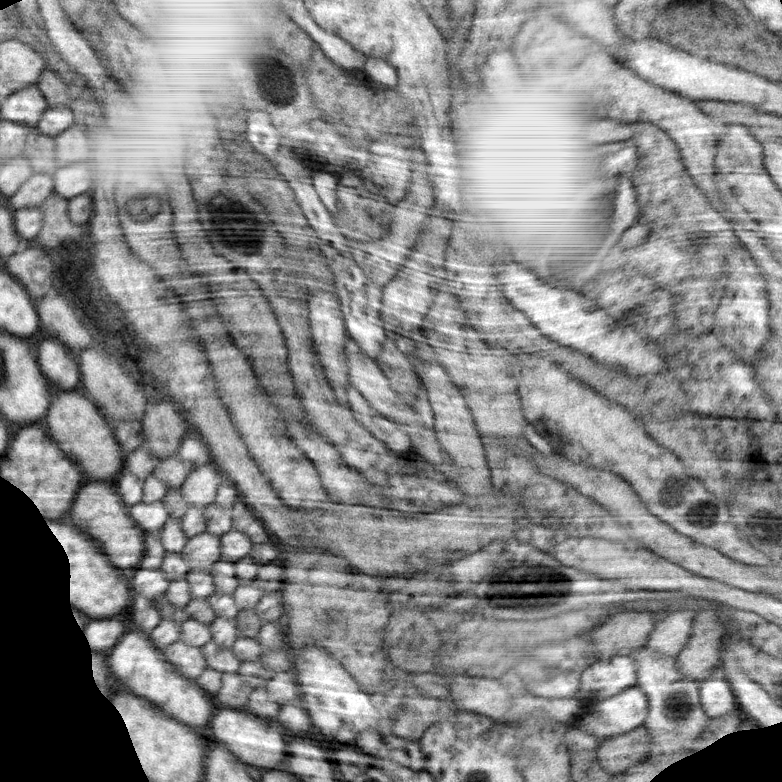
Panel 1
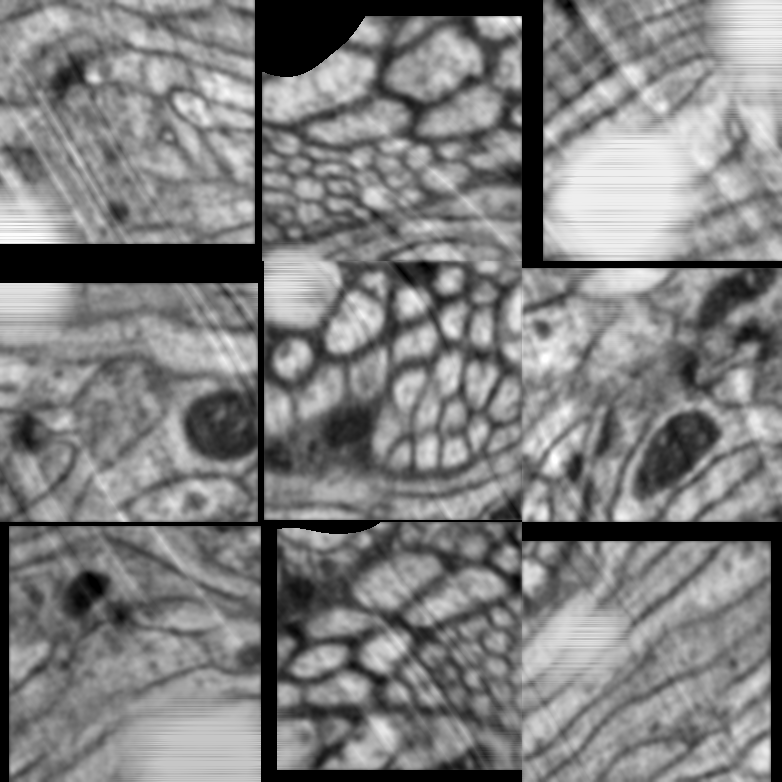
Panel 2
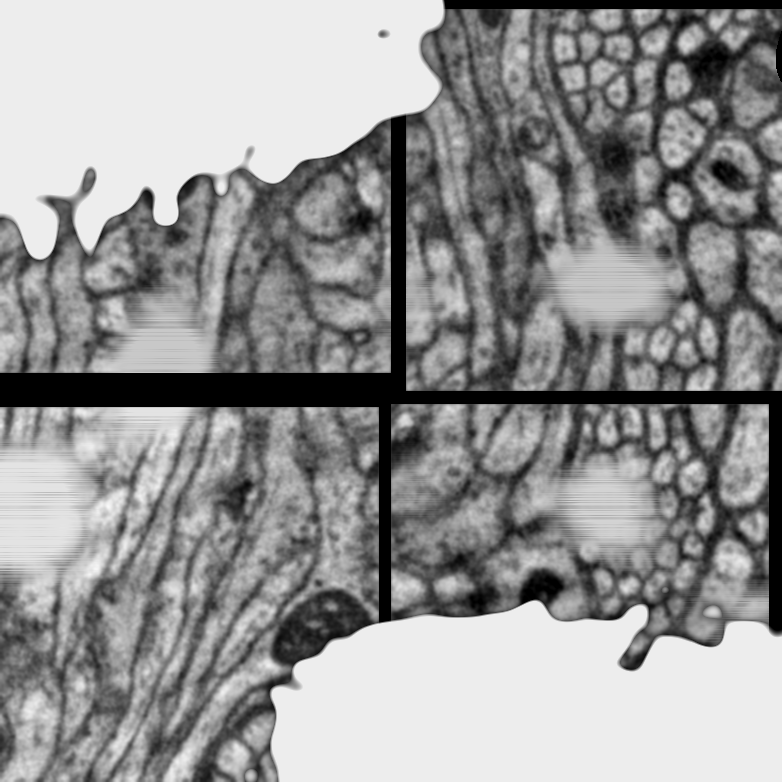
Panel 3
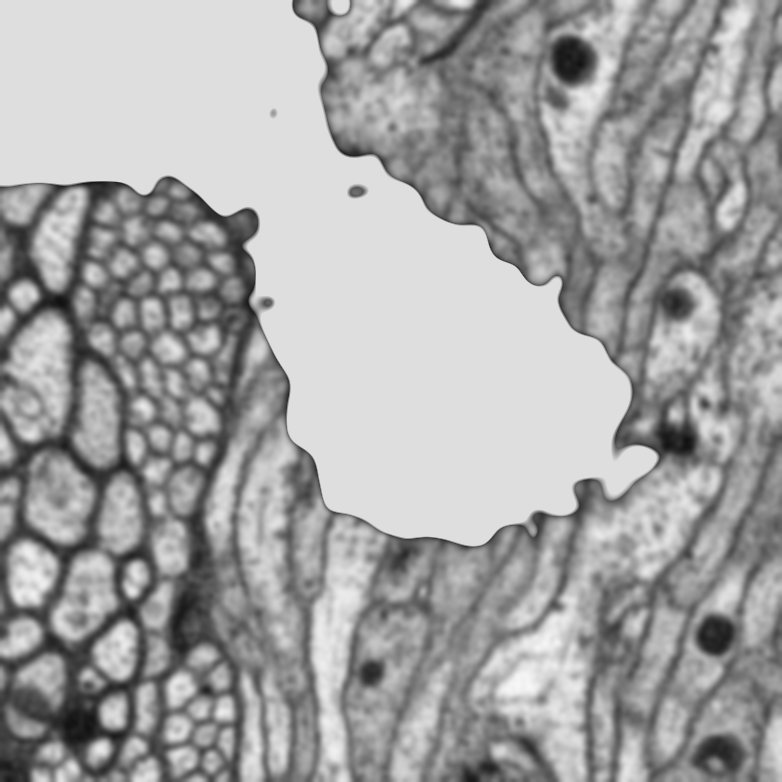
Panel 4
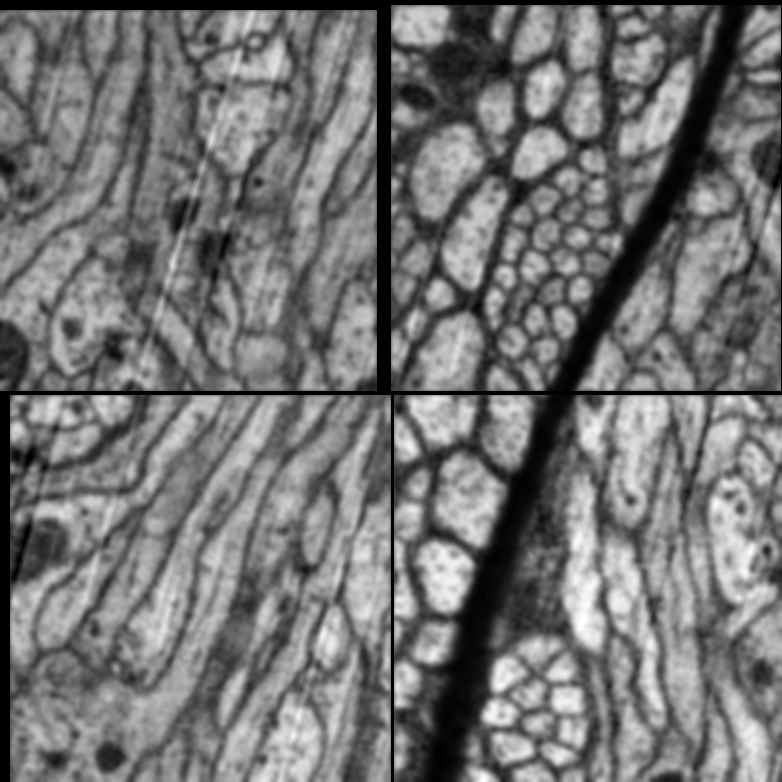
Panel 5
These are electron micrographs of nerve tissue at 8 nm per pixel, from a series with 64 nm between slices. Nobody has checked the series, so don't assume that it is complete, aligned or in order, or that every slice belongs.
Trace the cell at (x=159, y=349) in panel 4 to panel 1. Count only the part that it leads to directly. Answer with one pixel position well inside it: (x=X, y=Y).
(x=201, y=551)

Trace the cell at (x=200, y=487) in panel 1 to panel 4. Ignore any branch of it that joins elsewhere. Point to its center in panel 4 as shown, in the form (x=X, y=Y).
(x=200, y=417)

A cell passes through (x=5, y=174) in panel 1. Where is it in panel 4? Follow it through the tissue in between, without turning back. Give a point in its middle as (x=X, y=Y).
(x=177, y=728)

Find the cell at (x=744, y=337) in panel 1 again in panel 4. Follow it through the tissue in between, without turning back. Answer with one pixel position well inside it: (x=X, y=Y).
(x=730, y=209)

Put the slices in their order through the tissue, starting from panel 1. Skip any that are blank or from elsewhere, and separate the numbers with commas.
1, 3, 2, 5, 4

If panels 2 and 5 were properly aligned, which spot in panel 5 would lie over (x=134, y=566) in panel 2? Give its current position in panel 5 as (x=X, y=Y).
(x=160, y=258)

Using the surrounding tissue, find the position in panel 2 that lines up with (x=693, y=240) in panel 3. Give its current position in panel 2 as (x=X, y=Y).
(x=482, y=119)

